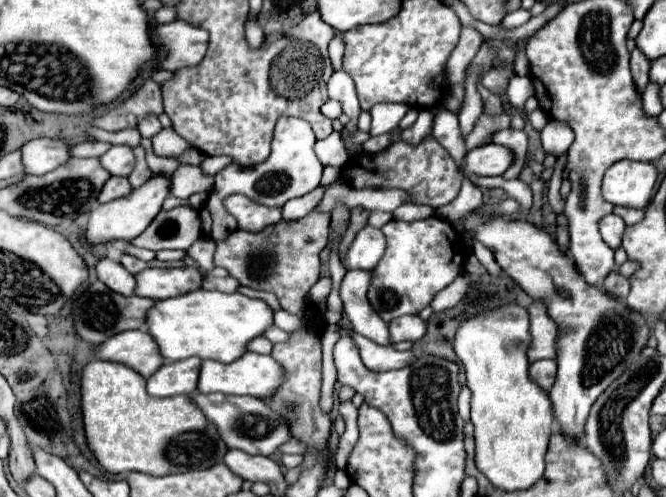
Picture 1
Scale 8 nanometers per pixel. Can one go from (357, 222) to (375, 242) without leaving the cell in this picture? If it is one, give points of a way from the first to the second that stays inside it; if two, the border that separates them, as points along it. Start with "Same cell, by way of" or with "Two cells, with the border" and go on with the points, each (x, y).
Two cells, with the border (341, 257), (347, 253), (357, 233), (368, 224)

